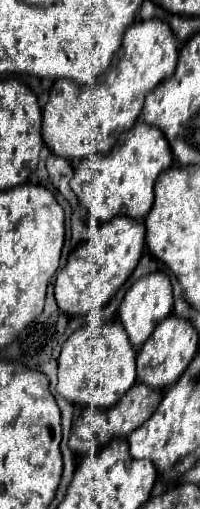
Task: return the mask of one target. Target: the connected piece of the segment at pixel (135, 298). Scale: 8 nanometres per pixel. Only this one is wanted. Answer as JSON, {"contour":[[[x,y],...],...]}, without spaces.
{"contour":[[[150,273],[150,275],[140,277],[126,291],[126,295],[120,303],[120,309],[118,309],[118,317],[134,347],[140,347],[144,343],[144,339],[148,339],[148,335],[152,335],[156,325],[162,319],[166,319],[168,315],[172,315],[172,285],[170,285],[170,279],[166,277],[166,273]]]}

